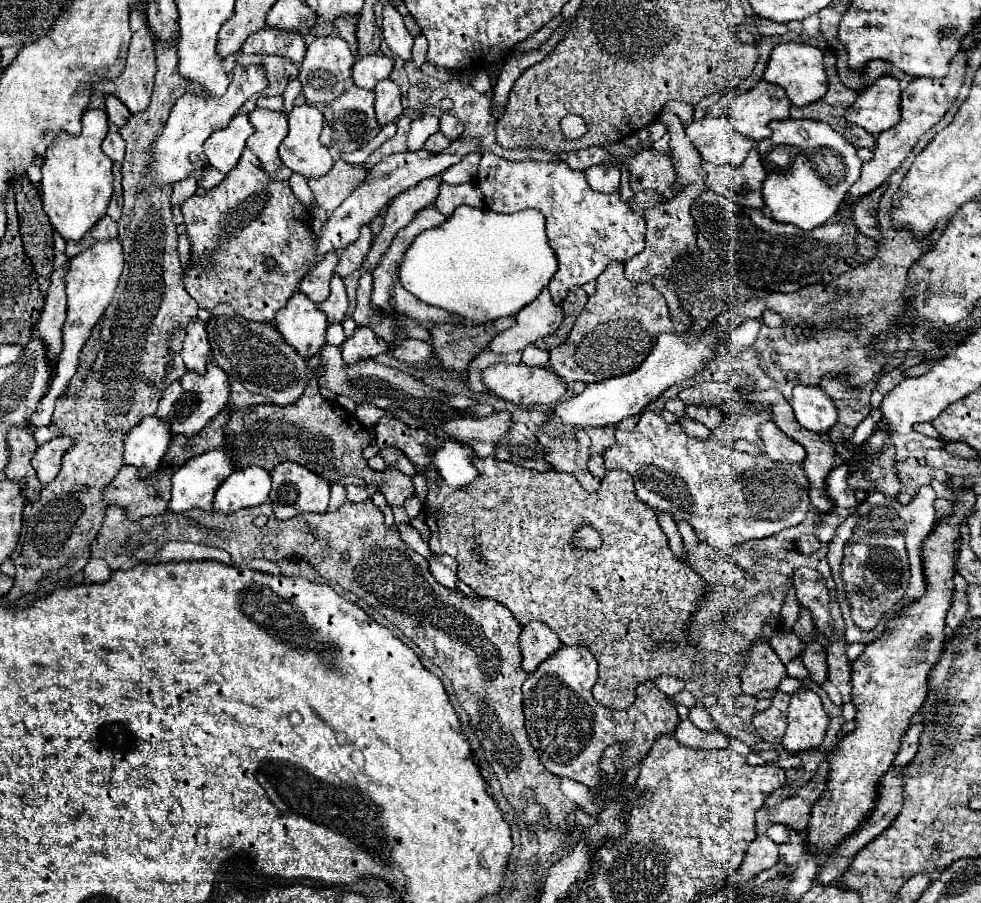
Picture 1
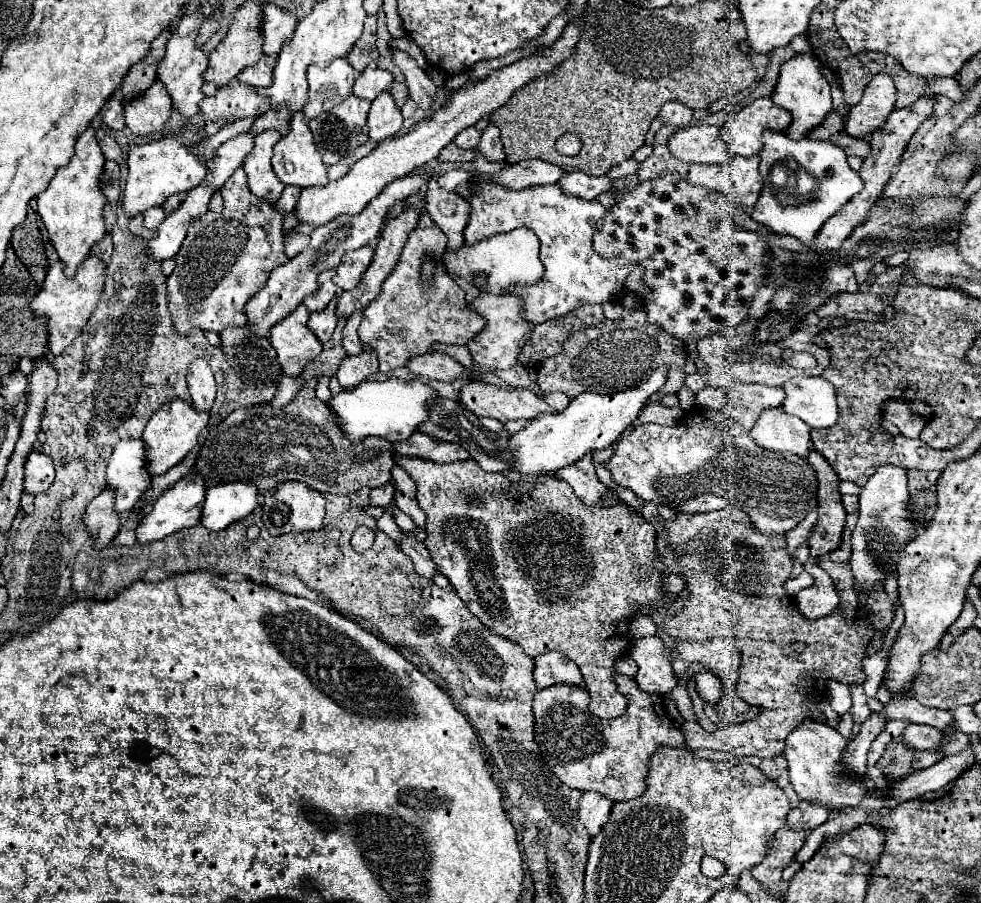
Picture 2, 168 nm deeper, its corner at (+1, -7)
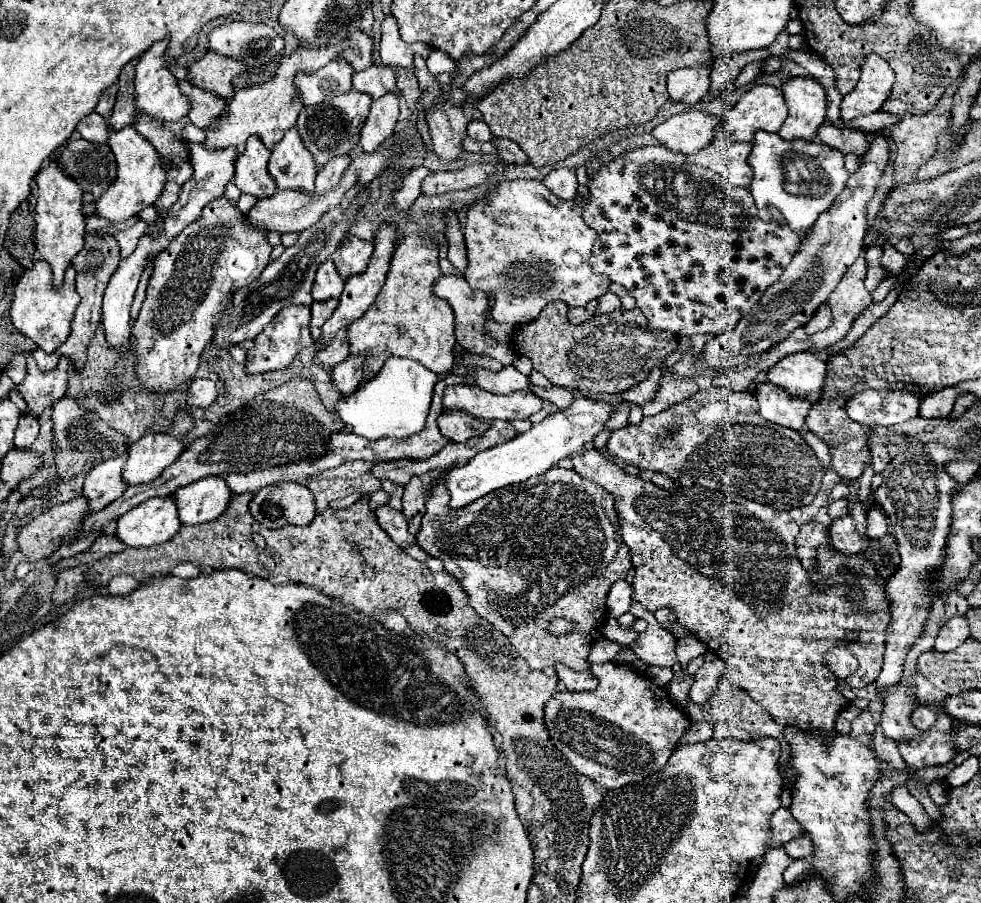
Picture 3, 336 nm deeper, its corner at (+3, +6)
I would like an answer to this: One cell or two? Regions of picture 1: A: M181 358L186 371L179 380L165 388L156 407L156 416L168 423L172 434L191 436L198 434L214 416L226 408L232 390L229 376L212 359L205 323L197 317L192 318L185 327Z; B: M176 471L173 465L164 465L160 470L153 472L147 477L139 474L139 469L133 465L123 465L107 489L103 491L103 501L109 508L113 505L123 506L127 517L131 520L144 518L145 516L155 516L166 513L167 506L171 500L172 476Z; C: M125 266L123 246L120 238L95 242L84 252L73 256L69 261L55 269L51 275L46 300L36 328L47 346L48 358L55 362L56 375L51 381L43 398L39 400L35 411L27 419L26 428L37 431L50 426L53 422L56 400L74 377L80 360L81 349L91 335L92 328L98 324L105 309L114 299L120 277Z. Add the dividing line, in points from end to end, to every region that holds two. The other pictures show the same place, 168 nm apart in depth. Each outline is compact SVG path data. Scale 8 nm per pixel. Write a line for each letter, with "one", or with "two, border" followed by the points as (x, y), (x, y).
A: two, border (212, 360), (205, 365), (202, 373), (189, 368), (186, 369)
B: one
C: two, border (69, 260), (68, 271), (64, 278), (66, 316), (61, 328), (62, 347), (55, 362)

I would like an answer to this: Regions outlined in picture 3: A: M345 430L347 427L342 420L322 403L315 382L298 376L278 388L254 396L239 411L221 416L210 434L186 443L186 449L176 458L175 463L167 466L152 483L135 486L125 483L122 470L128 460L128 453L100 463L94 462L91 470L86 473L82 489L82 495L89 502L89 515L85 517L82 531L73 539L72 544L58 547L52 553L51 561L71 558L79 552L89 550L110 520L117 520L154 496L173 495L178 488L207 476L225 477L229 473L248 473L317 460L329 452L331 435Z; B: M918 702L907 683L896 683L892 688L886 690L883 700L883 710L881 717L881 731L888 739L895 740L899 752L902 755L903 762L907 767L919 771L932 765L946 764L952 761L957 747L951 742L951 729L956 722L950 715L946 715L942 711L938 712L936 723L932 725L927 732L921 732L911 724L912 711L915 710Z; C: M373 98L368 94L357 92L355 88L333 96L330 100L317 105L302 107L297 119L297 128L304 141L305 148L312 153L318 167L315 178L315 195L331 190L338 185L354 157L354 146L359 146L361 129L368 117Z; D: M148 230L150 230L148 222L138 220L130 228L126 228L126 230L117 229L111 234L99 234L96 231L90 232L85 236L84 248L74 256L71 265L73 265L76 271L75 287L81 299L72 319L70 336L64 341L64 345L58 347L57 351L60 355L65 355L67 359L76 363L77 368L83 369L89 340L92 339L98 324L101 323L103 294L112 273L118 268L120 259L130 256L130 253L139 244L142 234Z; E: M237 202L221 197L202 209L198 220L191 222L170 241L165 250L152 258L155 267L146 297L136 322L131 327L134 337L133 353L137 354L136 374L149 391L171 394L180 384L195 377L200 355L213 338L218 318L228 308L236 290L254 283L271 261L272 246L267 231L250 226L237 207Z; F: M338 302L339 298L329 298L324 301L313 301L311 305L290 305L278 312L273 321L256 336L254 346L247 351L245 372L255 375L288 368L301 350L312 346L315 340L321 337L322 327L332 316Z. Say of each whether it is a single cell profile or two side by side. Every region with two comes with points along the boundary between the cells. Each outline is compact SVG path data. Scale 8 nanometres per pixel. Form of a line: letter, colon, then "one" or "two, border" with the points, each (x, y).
A: two, border (129, 487), (102, 509), (89, 513)
B: two, border (921, 732), (919, 736), (913, 736), (896, 742)
C: two, border (353, 154), (337, 155), (318, 168)
D: two, border (111, 233), (117, 241), (121, 258)
E: one
F: two, border (310, 305), (308, 327), (314, 341)

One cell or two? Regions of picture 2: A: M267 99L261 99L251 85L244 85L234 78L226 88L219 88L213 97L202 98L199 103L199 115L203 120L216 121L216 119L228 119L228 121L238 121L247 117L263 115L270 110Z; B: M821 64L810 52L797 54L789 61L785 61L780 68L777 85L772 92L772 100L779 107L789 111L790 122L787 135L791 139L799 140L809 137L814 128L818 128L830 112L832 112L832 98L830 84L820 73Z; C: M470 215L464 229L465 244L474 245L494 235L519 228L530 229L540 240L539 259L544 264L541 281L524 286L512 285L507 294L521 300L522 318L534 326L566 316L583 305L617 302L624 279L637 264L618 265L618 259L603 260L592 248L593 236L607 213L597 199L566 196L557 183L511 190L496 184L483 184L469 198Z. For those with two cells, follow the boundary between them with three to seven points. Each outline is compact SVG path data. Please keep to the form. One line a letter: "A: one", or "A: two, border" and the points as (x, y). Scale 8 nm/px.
A: one
B: one
C: one

